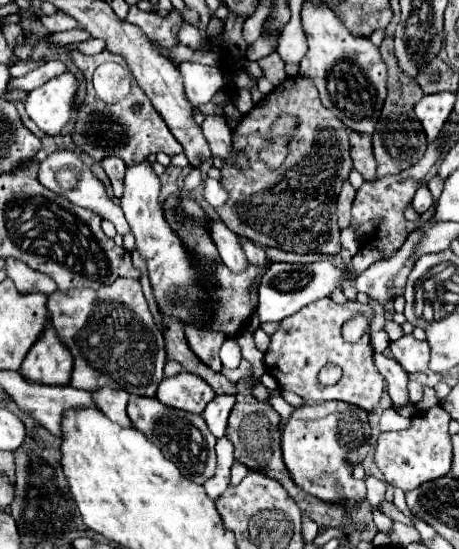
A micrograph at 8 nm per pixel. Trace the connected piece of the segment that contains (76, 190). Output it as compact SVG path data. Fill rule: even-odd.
M65 149L65 151L55 151L55 153L51 153L51 155L39 165L37 179L39 179L41 185L45 185L47 189L51 189L53 193L57 193L57 195L69 199L71 203L75 203L75 205L79 205L79 207L87 207L87 209L99 213L103 219L109 219L109 221L115 225L115 229L117 229L119 235L125 235L125 233L131 231L129 225L127 225L127 221L125 221L125 215L123 215L121 207L119 207L113 199L109 199L109 195L105 193L103 183L81 163L81 159L79 159L77 153L67 151L67 149Z

